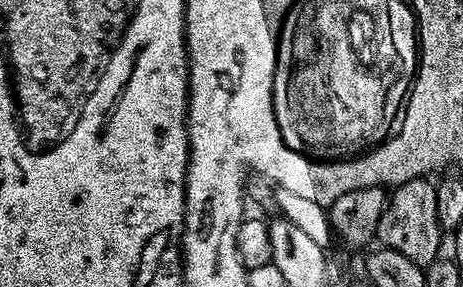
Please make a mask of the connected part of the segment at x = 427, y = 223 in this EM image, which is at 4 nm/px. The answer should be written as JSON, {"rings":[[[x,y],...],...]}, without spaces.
{"rings":[[[414,178],[393,189],[377,224],[375,237],[383,246],[406,256],[417,266],[429,266],[439,255],[442,229],[436,220],[437,187],[426,178]]]}

